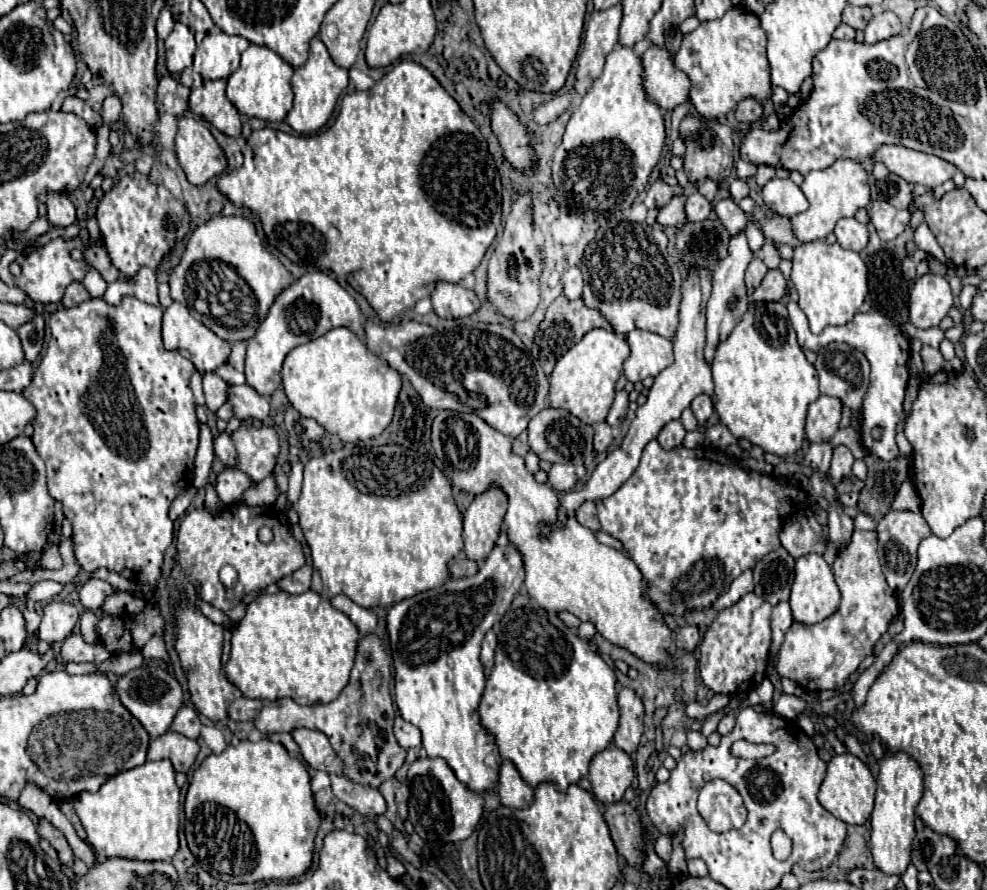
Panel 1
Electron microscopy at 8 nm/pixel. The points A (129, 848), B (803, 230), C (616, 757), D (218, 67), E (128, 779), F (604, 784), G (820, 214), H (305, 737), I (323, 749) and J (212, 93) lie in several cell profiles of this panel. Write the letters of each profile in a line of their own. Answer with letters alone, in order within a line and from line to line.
A E
B G
C F
D
H I
J

